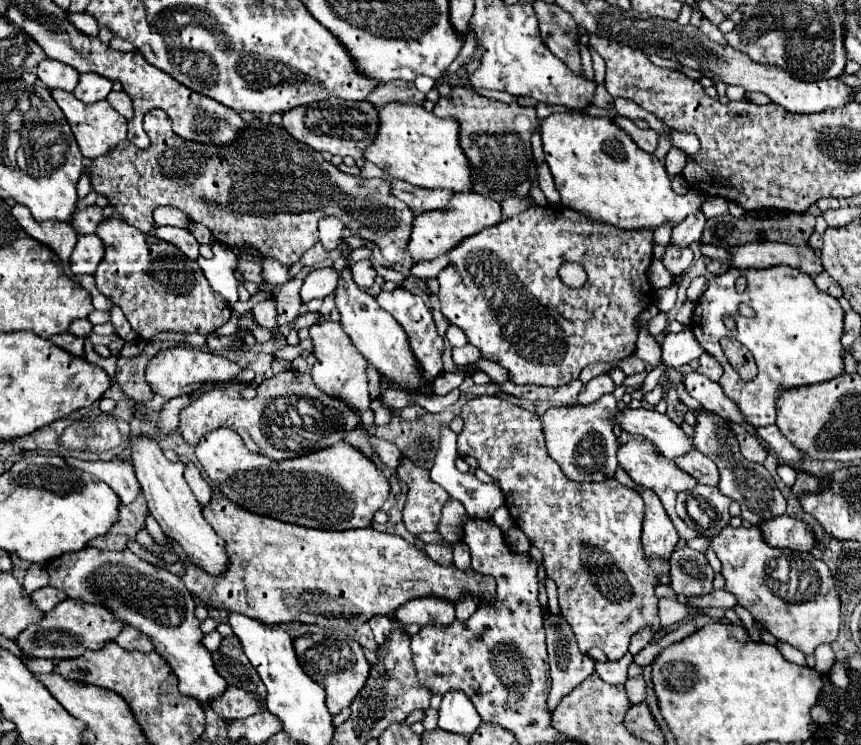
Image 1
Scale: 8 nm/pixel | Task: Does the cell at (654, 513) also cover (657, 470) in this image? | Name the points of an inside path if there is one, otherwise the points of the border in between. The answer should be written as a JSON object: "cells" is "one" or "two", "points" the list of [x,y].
{"cells":"two","points":[[636,486],[651,490],[661,500],[668,516],[672,519],[680,540]]}

